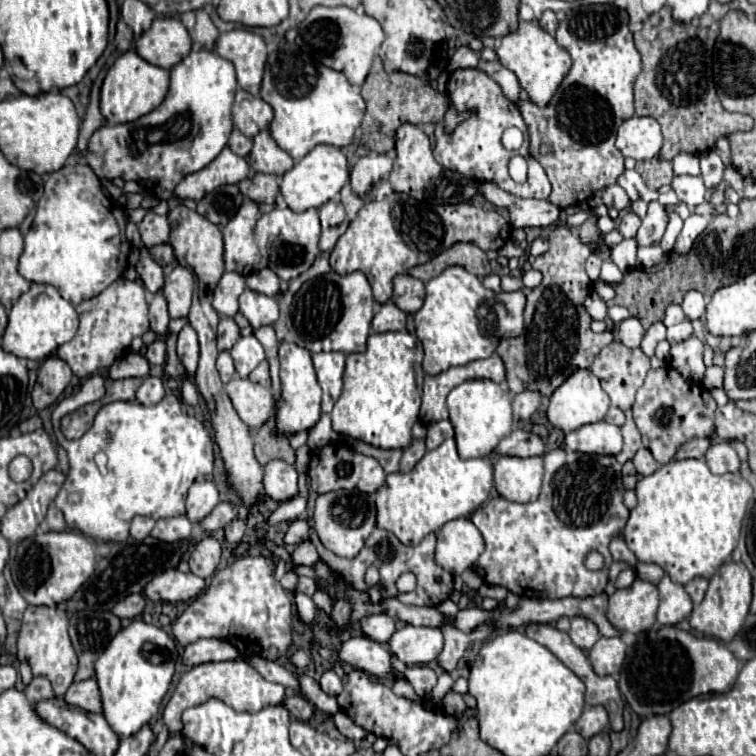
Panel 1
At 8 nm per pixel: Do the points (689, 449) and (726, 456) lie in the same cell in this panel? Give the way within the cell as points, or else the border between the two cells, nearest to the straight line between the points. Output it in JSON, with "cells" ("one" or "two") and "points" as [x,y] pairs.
{"cells":"two","points":[[705,458],[706,451],[708,451],[708,449],[710,448],[711,442],[713,440]]}

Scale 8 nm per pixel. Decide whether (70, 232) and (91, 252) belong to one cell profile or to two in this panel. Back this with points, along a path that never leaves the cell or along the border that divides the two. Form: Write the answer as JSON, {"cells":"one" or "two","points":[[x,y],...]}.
{"cells":"one","points":[[80,243]]}

